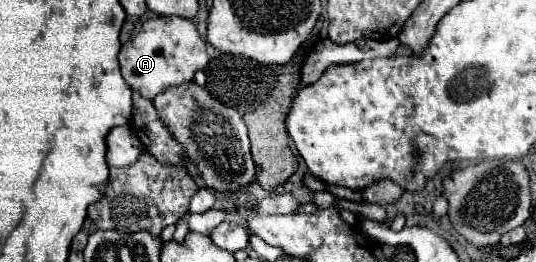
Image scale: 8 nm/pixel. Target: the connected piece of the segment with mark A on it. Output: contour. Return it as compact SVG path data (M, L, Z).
M156 16L146 20L142 30L130 42L122 44L118 60L126 84L148 100L154 100L154 96L170 86L194 80L194 74L208 66L206 42L200 38L192 20L178 16Z

